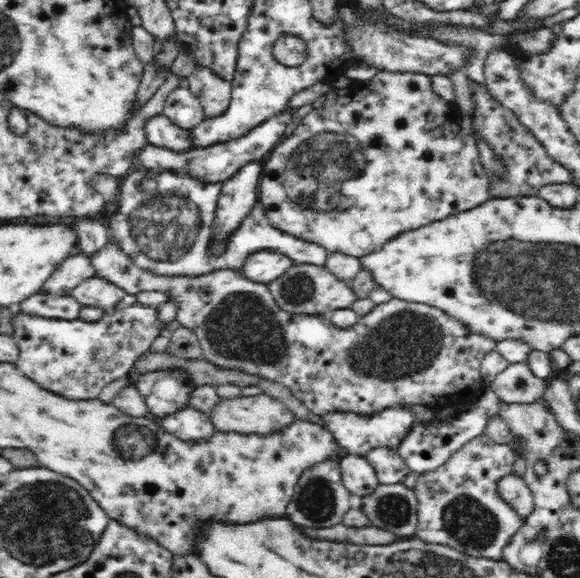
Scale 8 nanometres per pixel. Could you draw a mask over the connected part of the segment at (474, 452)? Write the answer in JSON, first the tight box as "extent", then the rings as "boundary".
{"extent":[415,433,523,559],"boundary":[[[480,433],[476,438],[465,442],[448,460],[431,471],[418,475],[415,496],[417,497],[418,527],[416,536],[424,542],[450,544],[455,550],[468,555],[486,556],[486,558],[502,559],[502,550],[510,537],[516,534],[523,519],[516,509],[507,504],[498,491],[498,481],[507,474],[513,473],[515,451],[512,445],[494,442],[488,435]]]}

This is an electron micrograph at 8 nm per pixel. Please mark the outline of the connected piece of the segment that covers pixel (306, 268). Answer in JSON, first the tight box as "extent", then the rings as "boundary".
{"extent":[267,263,357,316],"boundary":[[[293,263],[282,276],[268,282],[267,286],[279,308],[294,314],[325,316],[333,310],[351,307],[357,299],[348,282],[339,279],[326,266]]]}

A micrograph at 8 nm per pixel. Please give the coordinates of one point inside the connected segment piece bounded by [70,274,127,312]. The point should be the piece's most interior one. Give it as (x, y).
(97, 291)

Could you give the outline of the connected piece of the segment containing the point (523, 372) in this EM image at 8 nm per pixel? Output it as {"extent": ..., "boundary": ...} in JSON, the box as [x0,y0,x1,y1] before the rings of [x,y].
{"extent":[487,360,548,403],"boundary":[[[526,360],[509,363],[487,388],[492,389],[500,401],[531,403],[544,396],[548,383],[532,373]]]}

